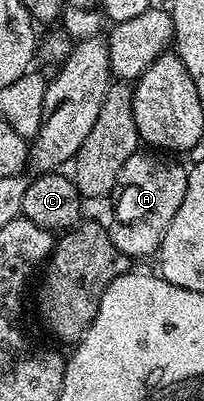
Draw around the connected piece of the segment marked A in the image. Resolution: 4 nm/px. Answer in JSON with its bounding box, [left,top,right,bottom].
[112,151,188,259]

